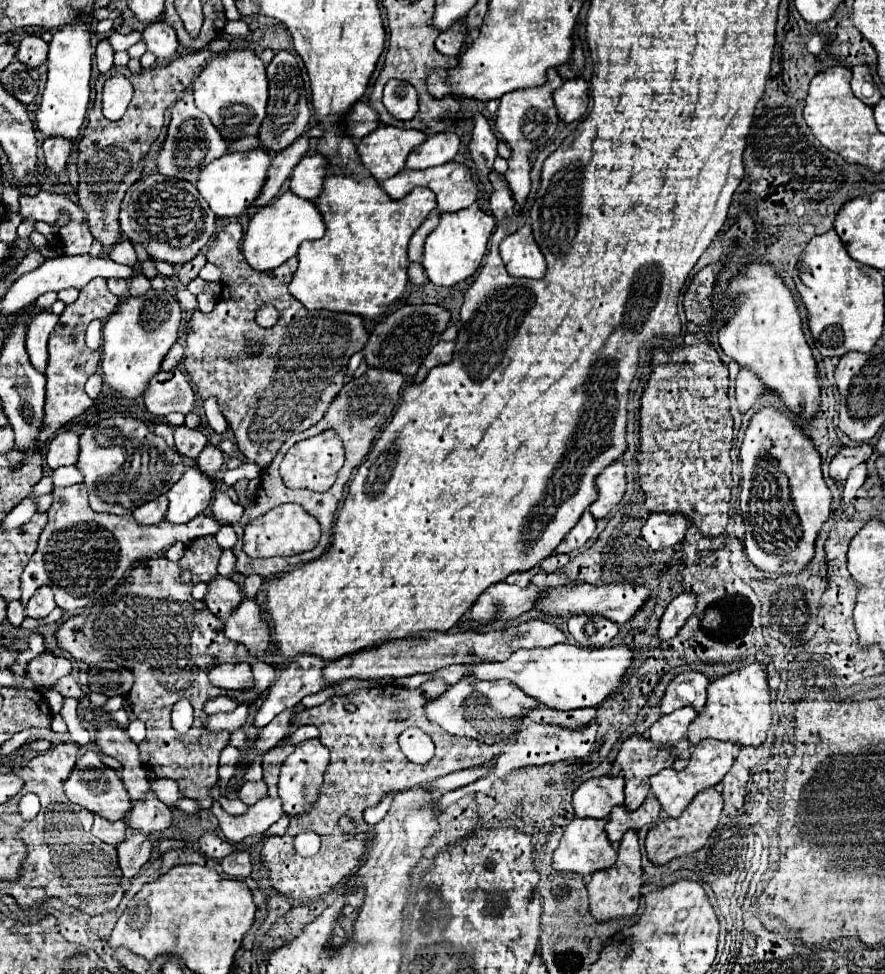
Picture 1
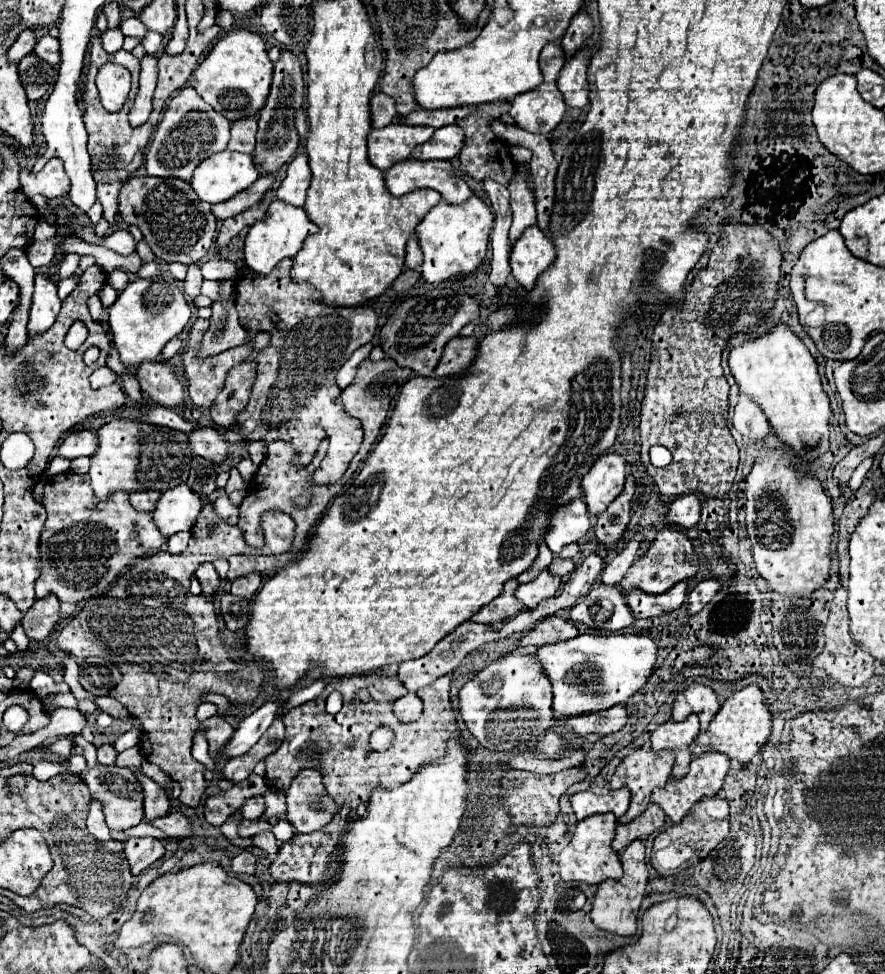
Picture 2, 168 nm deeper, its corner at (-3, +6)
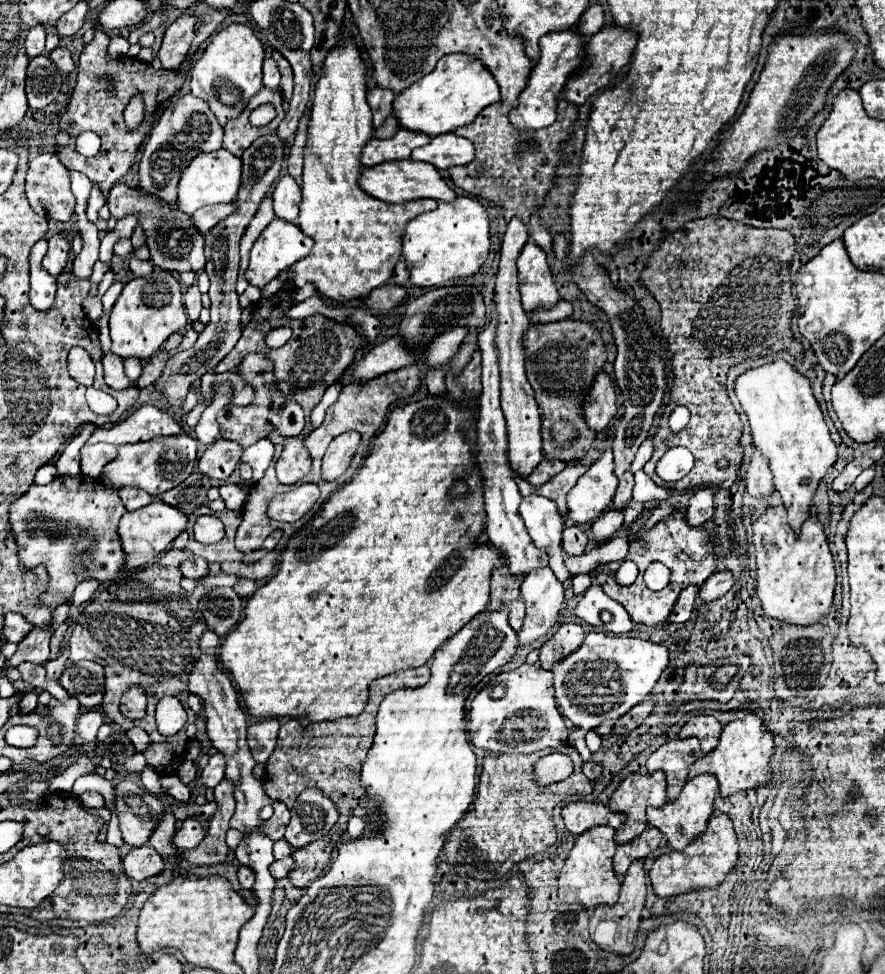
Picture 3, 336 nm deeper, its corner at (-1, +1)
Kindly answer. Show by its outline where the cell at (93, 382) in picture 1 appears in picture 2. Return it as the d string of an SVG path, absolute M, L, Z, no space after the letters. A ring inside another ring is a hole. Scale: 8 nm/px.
M98 368L92 376L90 376L90 384L92 384L92 388L100 388L100 386L106 386L106 384L112 384L112 382L116 382L116 374L110 370L110 368Z

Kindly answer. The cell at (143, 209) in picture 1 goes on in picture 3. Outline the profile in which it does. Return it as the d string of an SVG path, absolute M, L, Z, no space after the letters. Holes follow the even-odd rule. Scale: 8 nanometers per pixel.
M116 183L108 195L108 207L112 217L138 215L138 223L146 233L146 245L150 249L150 261L168 271L200 271L206 263L204 259L204 237L192 225L192 217L180 213L178 205L164 205L158 197L150 193L142 193L140 187L130 187L124 183Z

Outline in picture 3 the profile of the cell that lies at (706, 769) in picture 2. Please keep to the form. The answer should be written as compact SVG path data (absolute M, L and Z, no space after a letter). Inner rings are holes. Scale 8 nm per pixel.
M704 773L700 777L688 779L688 783L684 785L682 793L674 801L668 801L660 809L654 809L654 807L646 809L648 823L658 827L668 837L668 843L670 843L672 849L676 849L676 851L684 849L696 835L700 835L706 829L706 823L708 823L708 819L710 819L710 815L714 811L716 795L718 795L718 781L710 773Z

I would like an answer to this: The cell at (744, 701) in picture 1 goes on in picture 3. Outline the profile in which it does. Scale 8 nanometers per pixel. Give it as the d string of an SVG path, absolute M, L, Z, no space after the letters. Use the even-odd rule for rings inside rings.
M746 711L742 719L734 719L724 725L716 749L712 749L712 753L706 753L696 763L692 763L688 777L692 779L700 773L716 775L720 783L720 795L732 795L736 791L756 789L760 785L766 785L772 777L770 765L768 765L772 751L774 751L772 733L764 731L762 719L754 711Z

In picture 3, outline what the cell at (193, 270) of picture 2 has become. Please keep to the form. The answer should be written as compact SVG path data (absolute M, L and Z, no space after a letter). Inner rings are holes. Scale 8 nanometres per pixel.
M190 285L186 295L184 295L184 307L186 307L186 313L188 313L188 319L190 321L196 321L198 315L200 315L200 309L202 309L202 301L200 301L200 291L196 285Z

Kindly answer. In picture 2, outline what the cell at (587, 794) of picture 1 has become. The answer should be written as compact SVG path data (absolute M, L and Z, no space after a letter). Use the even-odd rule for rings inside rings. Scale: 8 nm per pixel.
M590 788L584 792L576 792L570 796L572 810L578 820L584 820L594 814L612 812L616 818L620 818L630 804L630 792L626 788L610 790L610 788Z

